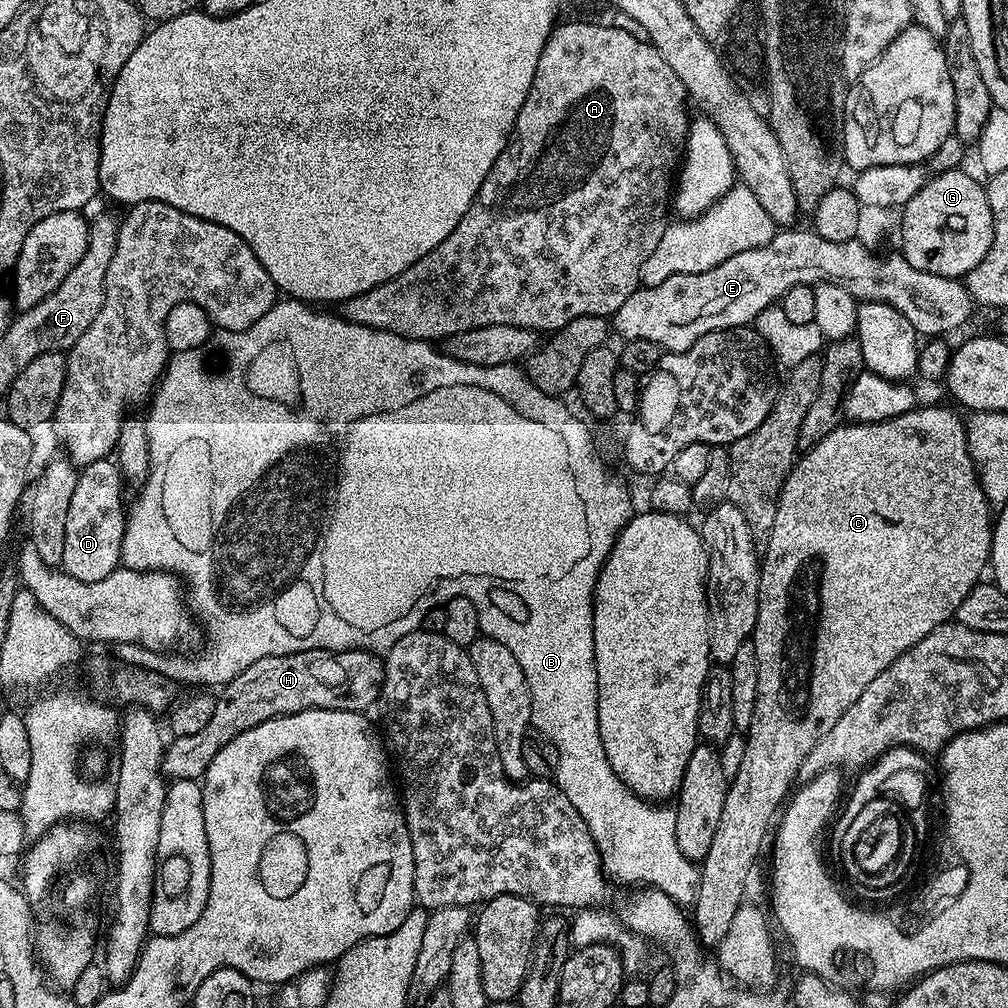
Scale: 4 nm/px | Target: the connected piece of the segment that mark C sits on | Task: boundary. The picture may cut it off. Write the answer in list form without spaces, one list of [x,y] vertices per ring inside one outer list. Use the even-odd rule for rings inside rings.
[[[917,406],[898,418],[873,424],[844,422],[814,447],[805,451],[784,479],[776,503],[778,514],[774,514],[774,530],[770,530],[770,538],[763,545],[762,559],[759,561],[758,618],[750,637],[758,658],[758,698],[754,702],[754,718],[746,730],[746,754],[742,758],[742,766],[738,766],[738,774],[734,774],[734,778],[728,781],[726,803],[722,806],[718,830],[710,841],[710,851],[699,865],[700,885],[696,888],[694,932],[705,949],[715,950],[720,947],[722,938],[726,938],[726,930],[730,930],[734,914],[740,905],[745,903],[744,891],[747,890],[748,879],[756,868],[756,859],[763,848],[765,851],[766,841],[777,823],[778,813],[797,783],[802,762],[806,762],[806,754],[810,754],[810,750],[818,746],[822,737],[830,734],[834,722],[838,722],[838,718],[842,718],[842,714],[846,714],[846,710],[850,710],[850,706],[858,702],[858,694],[862,694],[862,690],[866,690],[866,686],[870,686],[870,682],[874,682],[874,678],[878,678],[882,670],[891,666],[906,650],[922,642],[922,638],[926,638],[926,634],[930,634],[938,625],[949,623],[955,617],[958,606],[962,606],[966,594],[970,594],[974,585],[981,583],[983,576],[980,575],[983,572],[985,575],[989,567],[994,508],[982,490],[976,467],[968,453],[968,430],[965,421],[962,416],[960,420],[961,413],[956,412],[951,412],[948,408]]]

